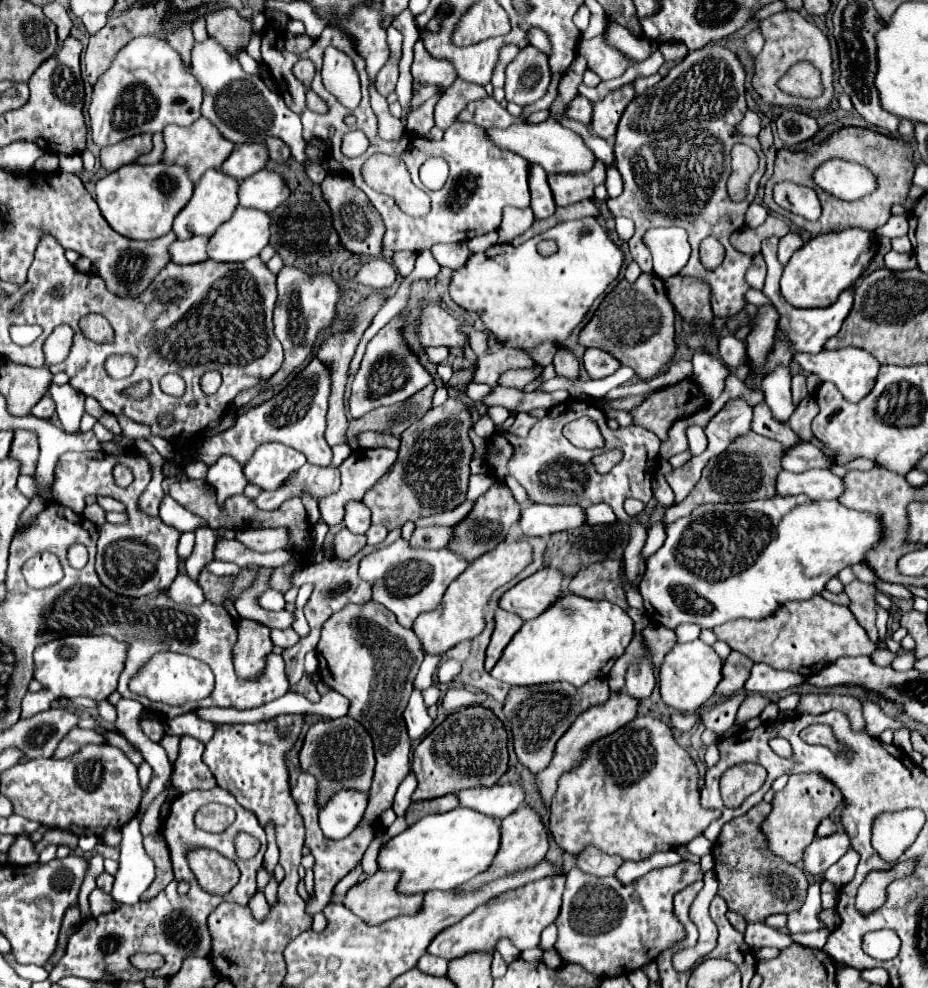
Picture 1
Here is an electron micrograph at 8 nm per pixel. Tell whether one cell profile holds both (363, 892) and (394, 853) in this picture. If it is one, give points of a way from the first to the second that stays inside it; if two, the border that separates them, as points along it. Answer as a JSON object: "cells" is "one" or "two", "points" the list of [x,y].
{"cells":"two","points":[[379,871],[399,872],[400,878],[396,885],[397,892],[407,896],[420,893],[424,895]]}

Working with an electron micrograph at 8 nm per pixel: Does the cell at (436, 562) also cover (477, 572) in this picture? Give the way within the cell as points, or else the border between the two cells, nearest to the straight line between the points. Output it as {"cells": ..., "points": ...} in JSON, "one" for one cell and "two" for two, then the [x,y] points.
{"cells":"two","points":[[412,629],[414,621],[423,612],[428,612],[439,607],[439,604],[441,604],[444,593],[447,591],[447,588],[468,568],[468,563]]}

